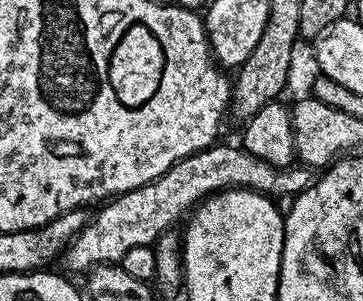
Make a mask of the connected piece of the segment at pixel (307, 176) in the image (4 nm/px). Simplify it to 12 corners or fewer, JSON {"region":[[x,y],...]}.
{"region":[[217,144],[115,195],[64,247],[84,276],[151,247],[197,203],[295,196],[311,169]]}

